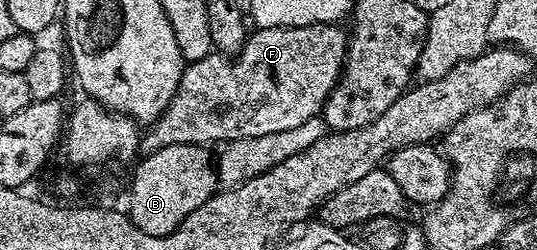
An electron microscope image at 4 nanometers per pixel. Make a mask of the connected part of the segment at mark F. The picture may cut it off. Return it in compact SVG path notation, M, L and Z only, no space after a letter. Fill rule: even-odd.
M321 22L315 26L255 29L233 57L212 52L204 56L204 60L189 63L180 76L176 96L168 104L166 111L156 121L149 123L147 130L150 131L141 135L141 153L155 154L160 148L168 148L172 144L225 144L256 136L268 136L272 132L288 132L288 128L296 128L307 120L319 117L328 96L342 77L342 65L346 62L348 34L342 28L338 24Z

